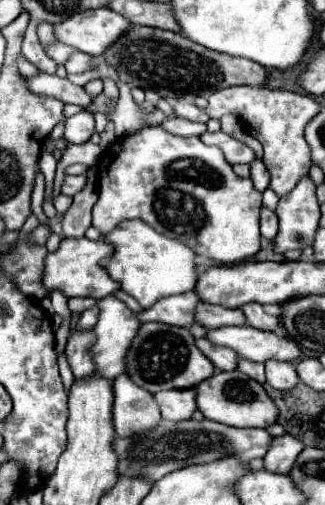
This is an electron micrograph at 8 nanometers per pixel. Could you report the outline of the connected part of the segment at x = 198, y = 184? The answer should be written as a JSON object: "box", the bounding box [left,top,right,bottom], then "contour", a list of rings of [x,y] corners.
{"box":[92,125,262,263],"contour":[[[146,125],[114,141],[104,151],[98,165],[100,197],[92,209],[92,225],[104,235],[116,229],[122,221],[142,219],[158,233],[178,239],[196,253],[206,255],[218,263],[240,263],[254,257],[260,249],[262,193],[254,189],[252,179],[238,177],[226,163],[222,151],[204,145],[200,137],[178,137],[158,127],[160,125]]]}

